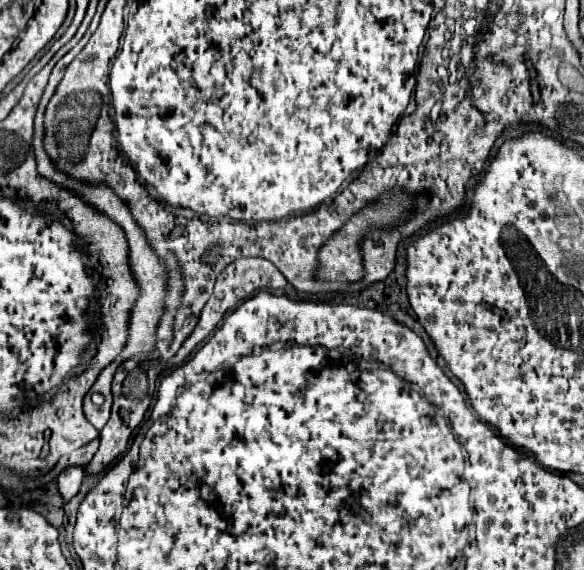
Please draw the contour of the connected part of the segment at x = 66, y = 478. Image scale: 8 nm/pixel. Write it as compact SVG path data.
M69 466L59 474L57 484L59 484L59 492L61 492L63 500L71 500L79 492L83 476L85 476L83 466Z

